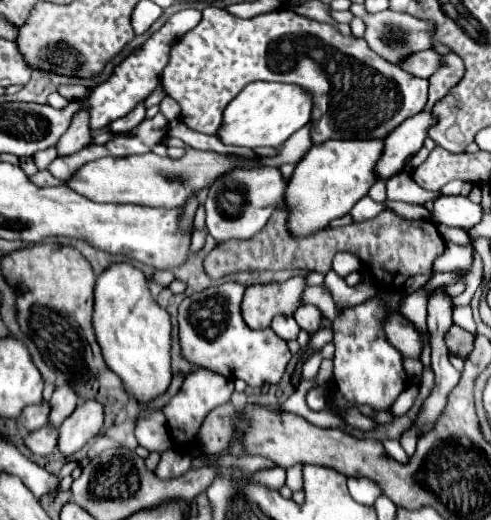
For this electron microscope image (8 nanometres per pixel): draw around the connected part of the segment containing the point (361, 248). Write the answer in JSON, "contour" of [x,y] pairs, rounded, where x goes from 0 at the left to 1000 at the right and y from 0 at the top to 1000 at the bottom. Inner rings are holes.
{"contour":[[[564,402],[544,425],[540,440],[503,463],[458,463],[438,471],[413,510],[418,525],[434,537],[454,529],[507,521],[507,517],[637,517],[666,525],[674,517],[674,498],[686,483],[715,483],[739,498],[756,529],[768,533],[768,552],[776,556],[821,556],[821,544],[837,529],[870,529],[880,521],[884,502],[906,479],[906,463],[890,437],[870,421],[825,421],[800,406],[780,406],[760,421],[715,429],[703,437],[658,440],[629,456],[593,456],[580,440],[580,406]]]}

